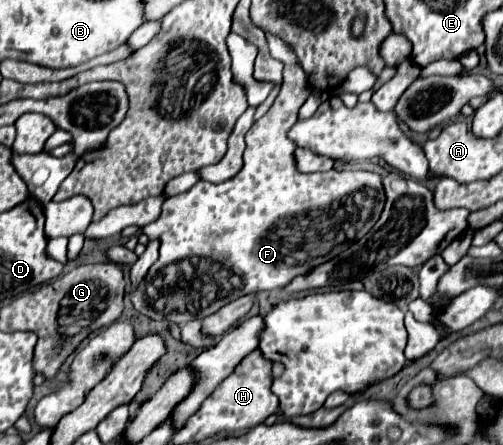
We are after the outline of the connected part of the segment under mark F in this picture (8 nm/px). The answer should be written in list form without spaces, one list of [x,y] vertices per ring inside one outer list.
[[[266,34],[266,40],[270,54],[284,62],[284,80],[270,110],[246,132],[244,168],[222,184],[198,182],[188,192],[166,198],[160,218],[142,228],[150,240],[160,240],[160,258],[148,270],[144,282],[132,290],[130,298],[134,308],[152,320],[164,324],[176,322],[182,326],[194,318],[204,320],[204,316],[218,312],[224,304],[240,296],[282,288],[292,278],[342,254],[366,236],[382,214],[386,196],[380,174],[368,170],[328,170],[304,174],[296,168],[296,146],[288,140],[288,130],[296,124],[298,108],[306,102],[312,90],[288,46],[270,34]]]

